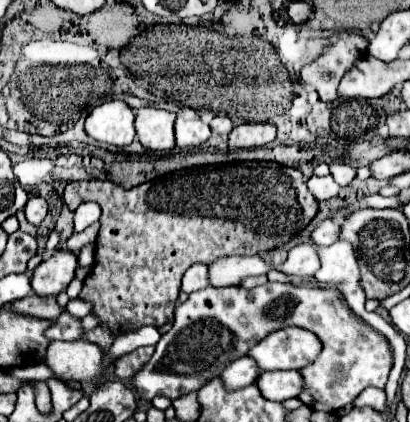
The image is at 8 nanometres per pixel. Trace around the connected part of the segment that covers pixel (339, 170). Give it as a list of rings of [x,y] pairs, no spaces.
[[[333,164],[331,166],[331,174],[333,174],[333,178],[335,178],[335,182],[339,184],[339,186],[347,186],[353,178],[355,178],[355,168],[353,166],[349,166],[349,164]]]

